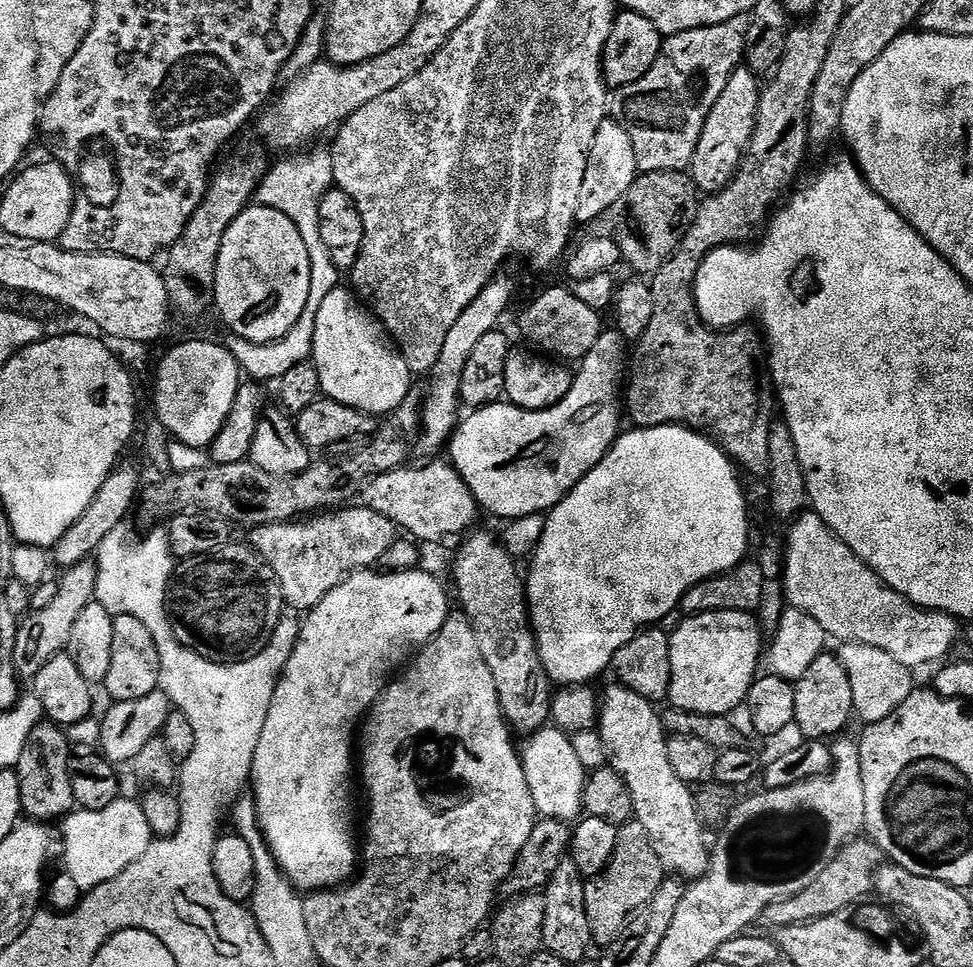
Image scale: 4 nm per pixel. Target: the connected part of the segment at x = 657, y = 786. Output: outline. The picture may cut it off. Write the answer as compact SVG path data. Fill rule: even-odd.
M619 682L613 685L613 688L603 689L598 721L611 767L626 782L634 802L635 819L646 830L661 864L673 877L695 882L707 874L713 853L704 837L706 825L696 809L693 789L684 784L682 778L674 774L674 766L670 766L669 735L664 730L661 713L656 713L657 705Z

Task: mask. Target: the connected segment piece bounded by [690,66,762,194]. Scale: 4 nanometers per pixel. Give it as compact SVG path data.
M736 68L734 74L730 74L730 82L726 82L726 90L722 90L718 102L714 102L714 110L710 110L706 126L702 126L702 138L698 138L698 150L694 150L690 165L691 176L701 193L720 192L736 177L756 125L762 87L761 81L756 80L759 80L757 73L751 68Z

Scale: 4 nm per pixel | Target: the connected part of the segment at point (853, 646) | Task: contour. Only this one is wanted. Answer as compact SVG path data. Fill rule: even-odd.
M845 641L838 655L851 678L851 690L854 691L854 710L864 720L863 723L876 723L889 717L915 691L913 671L898 662L892 655L865 643Z

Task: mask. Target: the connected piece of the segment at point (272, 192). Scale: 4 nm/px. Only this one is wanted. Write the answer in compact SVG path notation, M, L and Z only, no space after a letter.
M331 151L312 152L309 156L298 160L284 160L281 164L272 164L268 173L264 175L264 181L256 187L255 203L262 208L278 210L294 226L298 227L298 234L302 236L306 252L310 257L310 293L307 298L306 308L302 317L295 323L282 339L268 344L251 343L240 337L235 337L232 342L232 353L239 362L241 371L253 381L272 382L280 379L282 374L293 366L307 363L311 359L314 336L314 322L318 318L318 309L322 306L323 299L330 294L330 291L339 287L342 274L334 262L331 261L330 250L322 239L318 225L318 206L322 198L334 187L334 162Z

